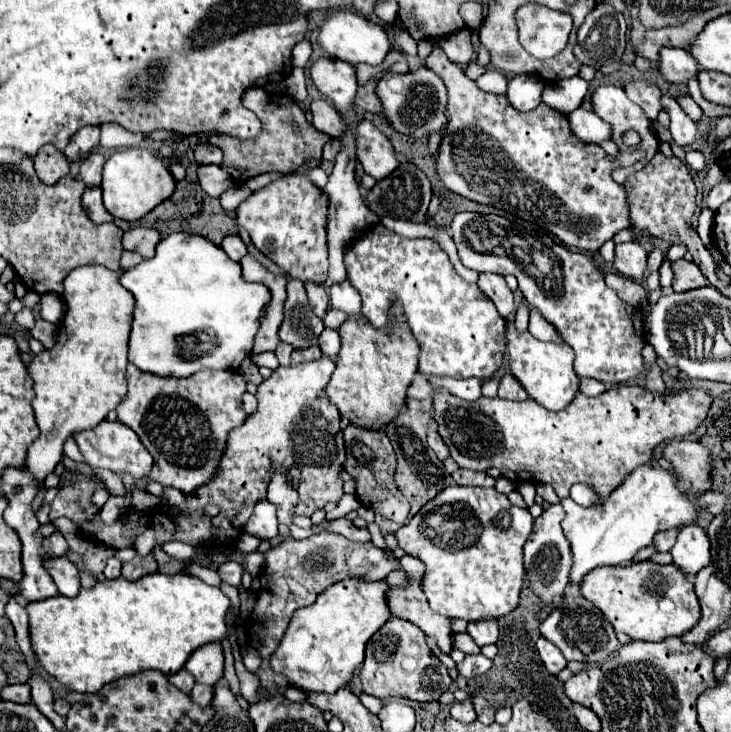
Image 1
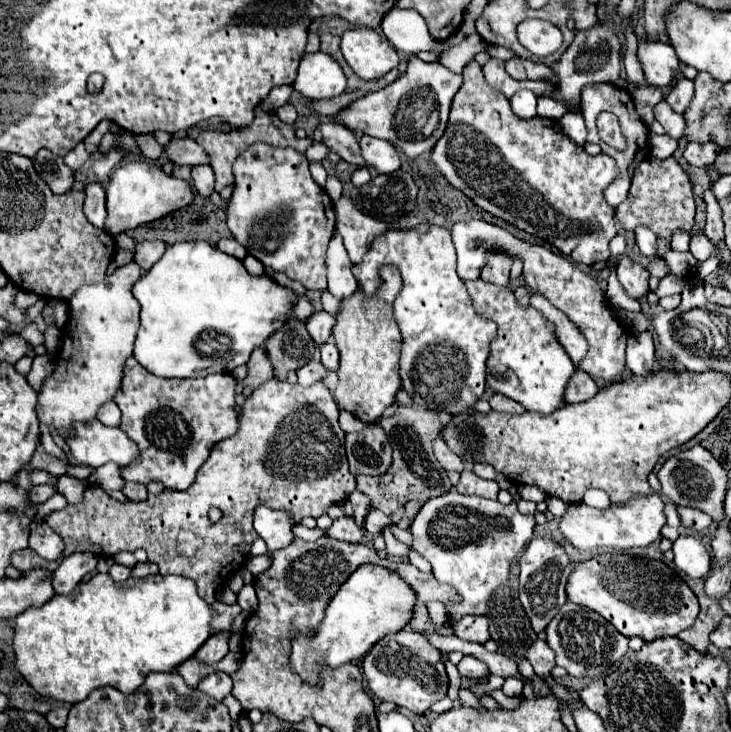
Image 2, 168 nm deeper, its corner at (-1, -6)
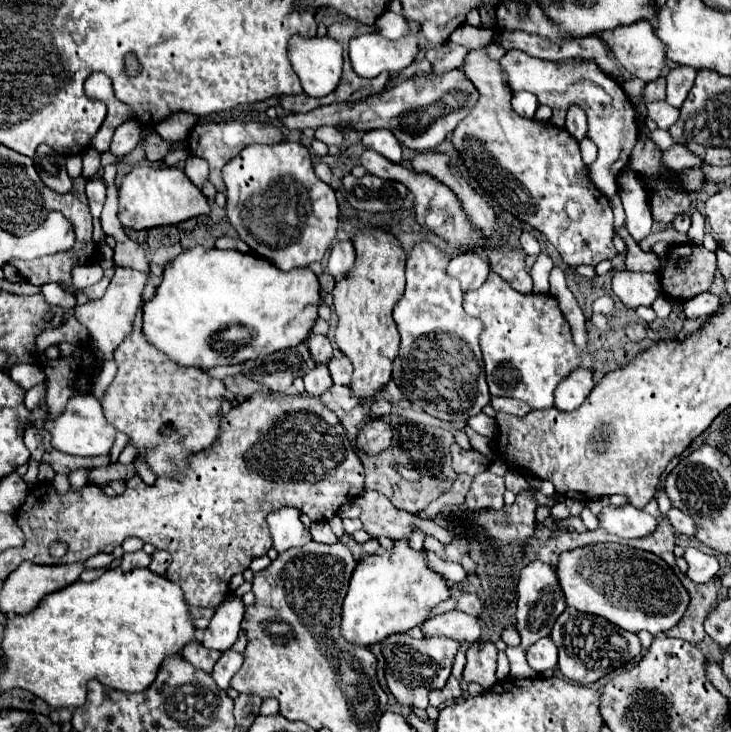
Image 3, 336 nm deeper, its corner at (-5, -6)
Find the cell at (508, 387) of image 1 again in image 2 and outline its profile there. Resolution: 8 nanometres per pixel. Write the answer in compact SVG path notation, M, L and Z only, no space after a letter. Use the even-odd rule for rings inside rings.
M493 393L493 397L489 399L489 405L493 407L493 411L505 411L505 413L523 413L525 407L501 393Z

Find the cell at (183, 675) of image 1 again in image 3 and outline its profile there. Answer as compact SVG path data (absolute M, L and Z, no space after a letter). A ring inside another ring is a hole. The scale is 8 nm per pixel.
M199 641L195 643L187 643L187 647L183 647L183 657L195 667L195 669L201 669L201 671L207 671L211 673L215 663L219 661L221 657L221 651L211 651L207 647L203 647Z

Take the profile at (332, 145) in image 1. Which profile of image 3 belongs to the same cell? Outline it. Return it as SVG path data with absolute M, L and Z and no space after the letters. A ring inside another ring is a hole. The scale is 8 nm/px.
M387 129L367 131L363 135L363 145L367 149L373 149L373 151L381 153L385 159L389 159L393 163L399 163L401 161L401 143Z

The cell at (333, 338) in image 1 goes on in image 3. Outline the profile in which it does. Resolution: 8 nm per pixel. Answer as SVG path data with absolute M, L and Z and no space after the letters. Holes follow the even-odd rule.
M337 351L333 355L333 359L327 363L329 371L331 371L331 377L333 377L333 383L339 383L339 385L349 385L351 383L351 373L353 373L353 365L351 361L341 353Z

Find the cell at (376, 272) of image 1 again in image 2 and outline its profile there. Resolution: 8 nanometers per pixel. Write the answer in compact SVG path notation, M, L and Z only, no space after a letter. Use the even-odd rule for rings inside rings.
M417 225L417 229L407 231L387 231L385 235L377 237L369 251L365 253L363 261L353 265L353 275L367 297L373 297L381 285L379 269L383 265L395 265L403 277L403 289L395 301L395 319L399 321L399 329L403 335L403 349L401 349L401 379L403 389L411 395L411 399L427 409L437 411L445 409L451 415L465 411L485 393L485 371L487 359L491 355L491 343L495 339L497 325L485 317L481 317L471 297L465 289L465 283L459 279L455 269L455 247L451 239L451 231L437 225Z

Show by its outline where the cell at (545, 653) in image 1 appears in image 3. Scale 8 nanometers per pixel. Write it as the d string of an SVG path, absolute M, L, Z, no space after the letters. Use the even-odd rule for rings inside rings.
M549 637L533 643L527 649L527 663L537 673L541 673L545 669L555 669L557 667L557 647L555 647L555 643L551 643Z

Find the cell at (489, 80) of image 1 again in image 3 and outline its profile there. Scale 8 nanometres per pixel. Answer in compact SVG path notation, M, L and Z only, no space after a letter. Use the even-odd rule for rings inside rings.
M511 49L503 55L499 63L507 71L509 87L513 91L521 89L529 91L539 99L541 105L549 105L553 109L549 121L555 127L561 127L565 123L565 115L571 105L583 107L589 121L589 139L599 149L597 161L589 165L589 175L599 191L603 191L607 197L613 197L617 193L617 177L627 167L631 149L637 141L635 111L627 95L623 93L621 85L615 83L609 75L605 75L593 61L581 61L581 59L541 61L523 51Z

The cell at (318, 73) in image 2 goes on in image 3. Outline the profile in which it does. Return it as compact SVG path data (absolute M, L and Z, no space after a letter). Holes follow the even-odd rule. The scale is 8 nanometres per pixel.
M293 35L289 39L289 63L295 71L295 75L301 81L301 87L305 93L309 93L311 97L325 97L329 95L341 77L341 69L343 69L343 47L339 41L331 39L331 37L303 37L303 35Z

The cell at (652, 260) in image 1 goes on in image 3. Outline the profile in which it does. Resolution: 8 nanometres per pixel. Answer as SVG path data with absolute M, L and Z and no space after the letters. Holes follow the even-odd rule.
M625 167L623 173L619 173L619 191L623 209L625 209L625 227L629 229L631 237L635 241L645 239L651 233L651 209L647 207L647 191L643 191L643 183L639 183L639 175L631 171L631 167Z

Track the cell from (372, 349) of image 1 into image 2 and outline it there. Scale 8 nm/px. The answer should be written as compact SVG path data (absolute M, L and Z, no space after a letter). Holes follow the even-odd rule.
M395 267L381 269L381 287L373 297L365 297L357 289L349 299L341 301L341 313L333 327L337 349L341 353L339 361L339 383L335 389L335 401L341 409L349 411L363 423L375 423L387 407L395 403L397 391L401 391L399 379L399 355L403 337L399 335L399 325L393 317L393 301L401 291L401 275Z

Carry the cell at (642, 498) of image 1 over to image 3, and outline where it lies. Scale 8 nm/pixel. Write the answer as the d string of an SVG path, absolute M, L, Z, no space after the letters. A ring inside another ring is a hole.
M629 503L621 505L621 507L613 507L613 505L605 507L601 511L599 523L601 523L603 529L607 529L609 533L619 535L623 539L645 537L645 535L653 533L655 527L657 527L657 519L655 517L647 515L641 509L631 507Z

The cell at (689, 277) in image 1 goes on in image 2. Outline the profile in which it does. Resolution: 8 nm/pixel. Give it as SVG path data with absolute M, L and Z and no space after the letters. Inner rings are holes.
M661 257L653 259L653 263L649 263L647 269L649 269L651 275L655 275L655 277L659 277L659 279L663 279L663 277L669 275L669 267L667 267L667 263L665 263Z

